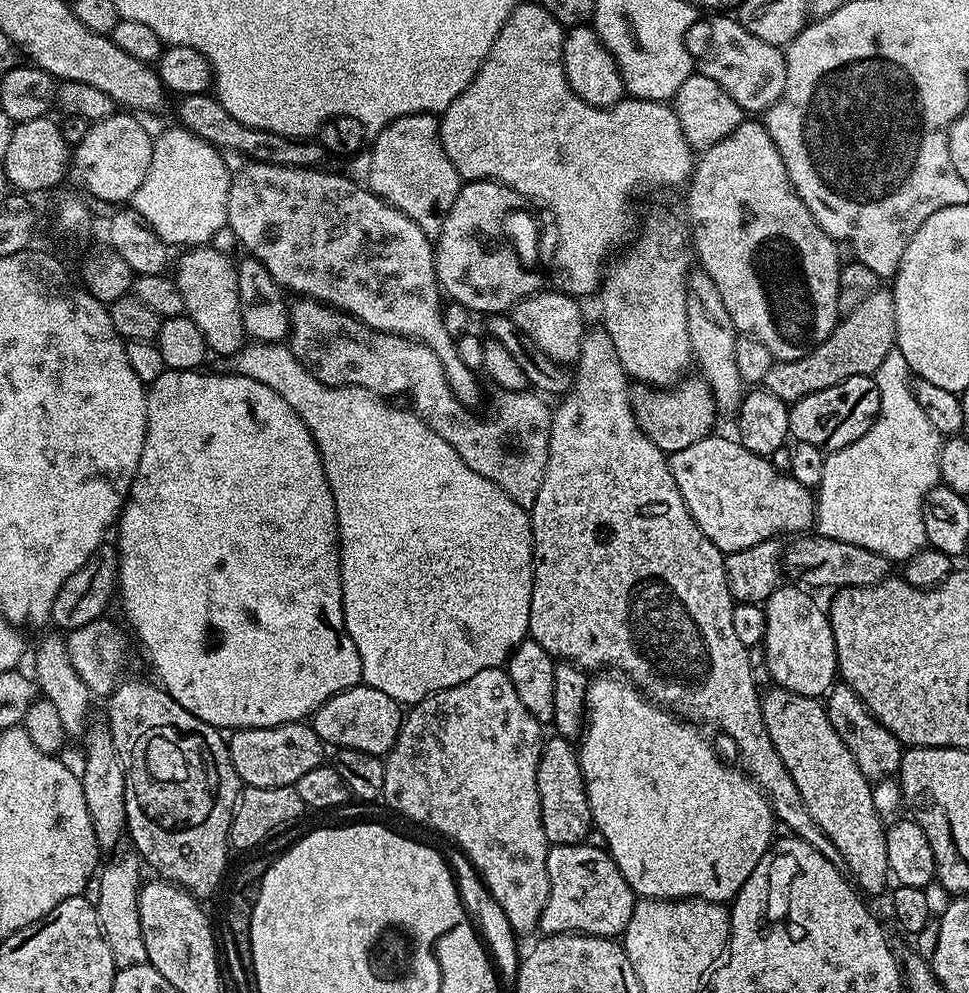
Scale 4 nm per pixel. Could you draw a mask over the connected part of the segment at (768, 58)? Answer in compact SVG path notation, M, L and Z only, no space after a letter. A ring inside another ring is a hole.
M712 14L709 20L697 19L684 36L684 45L692 56L695 71L711 78L738 102L748 114L767 113L782 90L786 90L786 52L781 45L754 38L738 21L728 14ZM760 112L760 113L756 113Z

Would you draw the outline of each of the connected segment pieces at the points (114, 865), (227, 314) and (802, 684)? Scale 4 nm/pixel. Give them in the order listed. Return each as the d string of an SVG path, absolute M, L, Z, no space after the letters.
M126 848L119 852L117 851L114 854L117 855L108 864L106 862L99 871L97 877L99 882L98 902L95 906L100 929L103 931L107 945L110 946L111 957L117 969L122 969L147 963L148 955L142 939L137 902L142 883L142 877L140 877L142 861L135 849Z
M192 246L180 256L174 279L182 294L184 311L202 330L209 353L217 352L221 358L233 356L246 343L242 314L239 313L238 278L233 257L211 246Z
M782 584L764 603L766 632L762 651L766 668L777 687L803 696L821 697L835 683L839 668L833 628L828 615L807 589L796 584Z

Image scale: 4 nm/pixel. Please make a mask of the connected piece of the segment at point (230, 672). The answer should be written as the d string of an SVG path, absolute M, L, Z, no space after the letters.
M165 370L147 389L146 442L142 446L142 458L138 462L132 489L128 492L128 500L118 517L118 604L120 600L125 618L132 623L141 646L148 651L164 691L169 692L183 708L190 710L190 714L221 730L298 724L311 718L330 698L361 683L362 662L358 658L358 650L354 650L354 642L344 621L336 507L326 482L322 458L302 418L298 418L298 414L294 414L294 410L290 410L290 406L286 406L274 390L270 390L270 386L262 386L262 382L254 382L254 378L223 375L207 376L204 370Z

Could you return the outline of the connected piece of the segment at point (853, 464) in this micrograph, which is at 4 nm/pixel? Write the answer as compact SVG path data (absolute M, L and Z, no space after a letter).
M894 346L890 354L886 354L882 366L878 366L874 374L874 379L880 395L880 413L870 430L866 430L866 434L858 438L858 442L850 442L850 446L842 446L842 450L825 455L822 482L814 492L814 528L819 535L826 538L850 542L854 546L866 546L866 550L874 550L890 562L903 562L909 560L914 553L921 552L928 544L924 525L924 499L940 483L938 454L942 437L934 422L926 418L926 410L922 410L919 395L914 388L912 392L908 385L913 383L914 377L908 371L908 363L906 358L902 358L899 348Z

